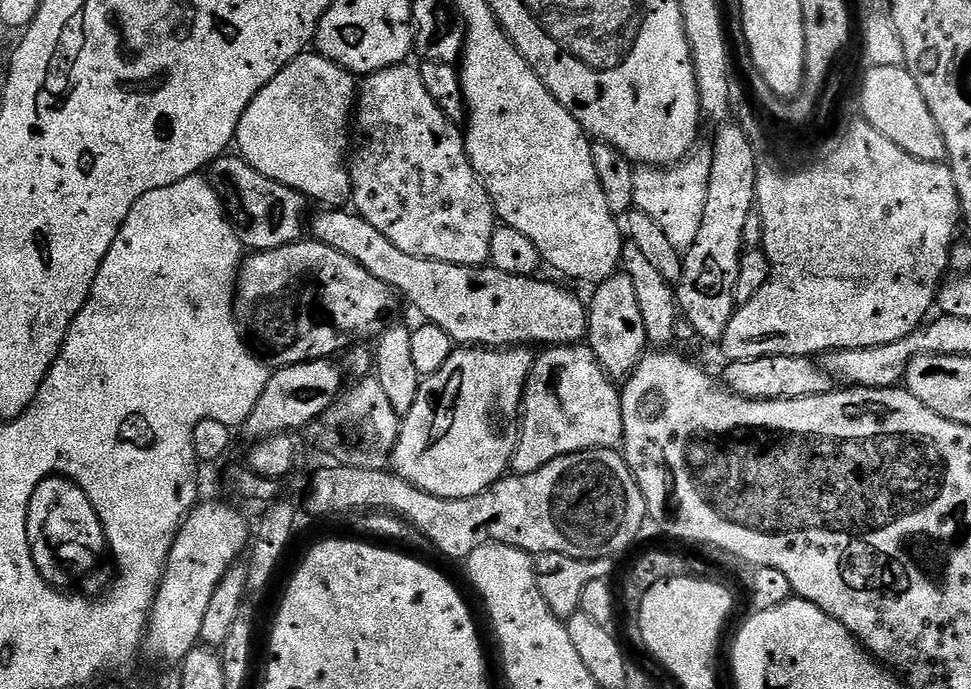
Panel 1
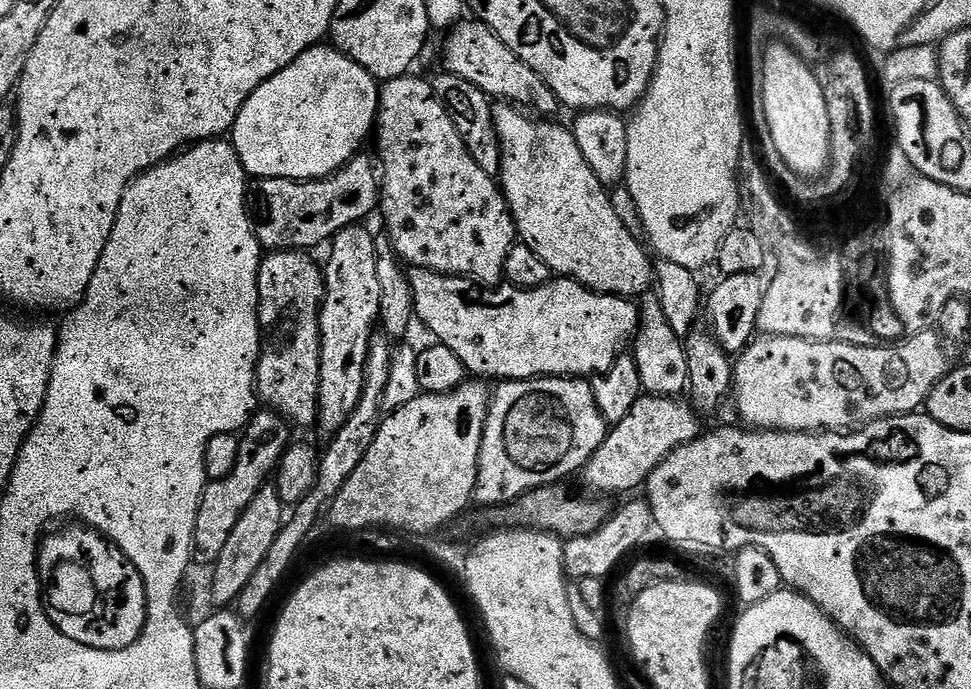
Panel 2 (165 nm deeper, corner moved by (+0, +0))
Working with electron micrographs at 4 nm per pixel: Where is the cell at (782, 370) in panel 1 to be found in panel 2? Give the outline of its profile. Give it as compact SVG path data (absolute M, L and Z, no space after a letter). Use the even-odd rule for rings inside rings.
M642 394L634 402L634 410L622 418L622 422L611 425L602 446L594 450L582 469L585 489L596 494L609 492L620 496L623 492L643 489L650 474L674 450L694 442L702 434L701 417L687 399L675 396L650 396Z

